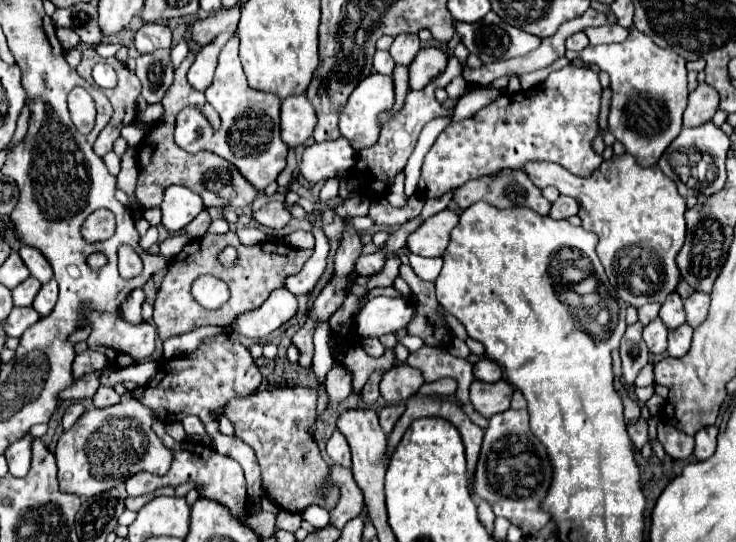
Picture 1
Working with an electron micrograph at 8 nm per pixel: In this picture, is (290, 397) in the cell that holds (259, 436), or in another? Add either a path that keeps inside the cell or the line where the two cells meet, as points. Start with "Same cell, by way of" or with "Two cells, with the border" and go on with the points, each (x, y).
Same cell, by way of (280, 429)

